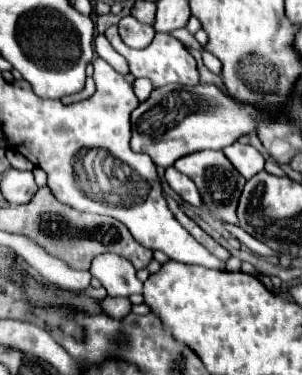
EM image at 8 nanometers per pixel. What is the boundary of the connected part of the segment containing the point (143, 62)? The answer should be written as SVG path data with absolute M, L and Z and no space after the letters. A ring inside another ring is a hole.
M115 25L105 31L105 37L115 47L115 51L119 51L127 59L127 63L131 67L131 73L135 77L149 77L155 87L161 87L161 85L167 85L167 83L197 85L197 81L199 81L195 59L189 55L189 51L183 47L183 43L177 41L175 37L171 37L171 35L155 35L155 39L151 41L151 45L147 45L145 49L131 49L131 47L127 47L121 41Z

